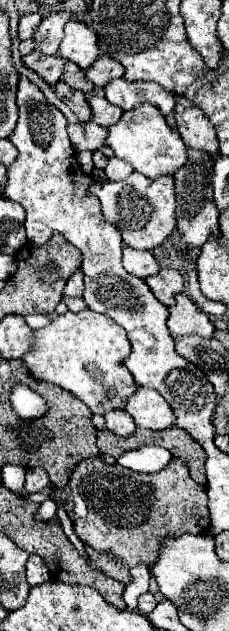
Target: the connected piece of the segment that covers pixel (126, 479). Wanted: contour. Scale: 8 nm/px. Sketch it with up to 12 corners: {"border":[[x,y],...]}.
{"border":[[100,457],[52,493],[74,531],[128,567],[210,527],[174,457],[136,473]]}

